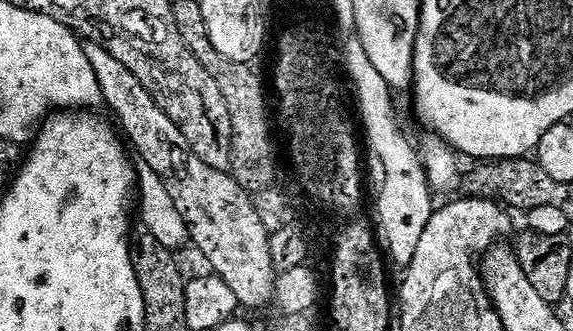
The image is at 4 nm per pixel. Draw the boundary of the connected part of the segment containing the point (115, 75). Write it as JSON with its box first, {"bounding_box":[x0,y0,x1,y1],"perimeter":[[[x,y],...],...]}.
{"bounding_box":[84,44,276,308],"perimeter":[[[85,44],[84,51],[87,59],[90,59],[91,66],[94,67],[94,74],[98,77],[98,83],[104,96],[104,105],[112,108],[119,132],[126,138],[127,144],[131,146],[134,153],[134,148],[136,148],[135,156],[148,165],[164,183],[172,202],[187,225],[191,244],[194,247],[196,245],[204,255],[213,268],[211,270],[215,276],[222,278],[223,282],[230,287],[230,291],[234,292],[239,306],[243,308],[244,306],[260,307],[266,302],[270,303],[274,297],[276,280],[276,272],[269,254],[270,235],[257,215],[255,204],[237,182],[235,176],[219,169],[206,167],[200,162],[198,155],[194,155],[194,151],[186,143],[182,131],[172,122],[170,115],[166,115],[166,111],[162,111],[162,107],[154,103],[150,91],[146,91],[142,83],[138,83],[138,75],[134,75],[130,67],[118,63],[118,59],[114,59],[114,55],[110,55],[110,51],[106,51],[100,45]]]}

